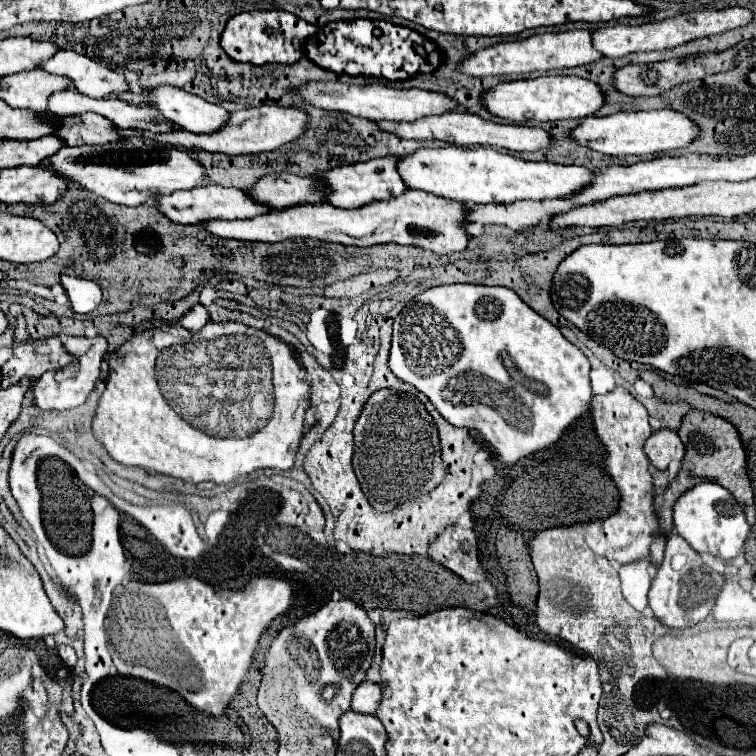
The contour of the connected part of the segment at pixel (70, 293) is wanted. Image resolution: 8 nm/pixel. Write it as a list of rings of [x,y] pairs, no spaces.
[[[61,276],[61,284],[67,292],[67,298],[75,314],[89,314],[101,302],[101,288],[91,280],[83,280],[75,276]]]

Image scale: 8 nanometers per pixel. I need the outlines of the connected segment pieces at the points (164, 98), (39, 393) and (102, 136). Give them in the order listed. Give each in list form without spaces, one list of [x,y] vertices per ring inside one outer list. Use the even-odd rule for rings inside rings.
[[[157,86],[157,88],[147,88],[143,94],[135,94],[135,92],[123,92],[121,96],[117,96],[119,100],[125,100],[129,104],[135,104],[135,106],[153,106],[159,110],[159,114],[171,122],[175,128],[181,128],[181,130],[189,130],[189,132],[195,132],[195,134],[209,134],[209,132],[215,132],[221,128],[221,124],[225,124],[225,120],[229,118],[229,112],[223,110],[221,106],[217,104],[211,104],[195,94],[189,94],[177,86]]]
[[[103,336],[95,338],[65,338],[63,346],[69,354],[77,356],[77,364],[71,364],[57,372],[47,372],[41,378],[37,378],[31,386],[33,392],[33,404],[39,410],[71,410],[81,404],[85,404],[87,396],[95,388],[95,382],[99,378],[99,364],[107,352],[107,340]]]
[[[93,112],[71,116],[71,118],[57,118],[53,116],[49,122],[57,126],[57,136],[67,146],[81,146],[81,144],[107,144],[121,140],[115,132],[113,122]]]

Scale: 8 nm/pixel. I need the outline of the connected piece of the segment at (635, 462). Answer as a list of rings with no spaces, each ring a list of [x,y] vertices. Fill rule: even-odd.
[[[617,386],[615,390],[603,396],[593,396],[591,416],[597,436],[607,448],[607,472],[611,474],[621,492],[621,504],[615,514],[603,520],[603,534],[599,538],[587,538],[587,544],[599,556],[615,560],[623,566],[631,564],[633,560],[647,558],[649,544],[653,542],[659,530],[657,514],[653,508],[653,478],[649,474],[649,460],[643,452],[643,444],[653,430],[647,422],[645,406],[639,400],[635,400],[623,386]]]

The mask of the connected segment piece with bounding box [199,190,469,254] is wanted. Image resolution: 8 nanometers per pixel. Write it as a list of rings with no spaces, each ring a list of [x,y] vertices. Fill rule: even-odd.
[[[405,190],[401,196],[389,200],[375,200],[361,208],[335,208],[327,202],[297,204],[283,210],[269,210],[265,216],[249,220],[207,220],[199,226],[217,238],[235,240],[259,240],[259,242],[281,242],[289,238],[315,238],[325,242],[339,242],[345,246],[373,246],[373,244],[411,244],[421,246],[437,254],[463,252],[469,236],[463,228],[465,208],[463,204],[427,192]]]

